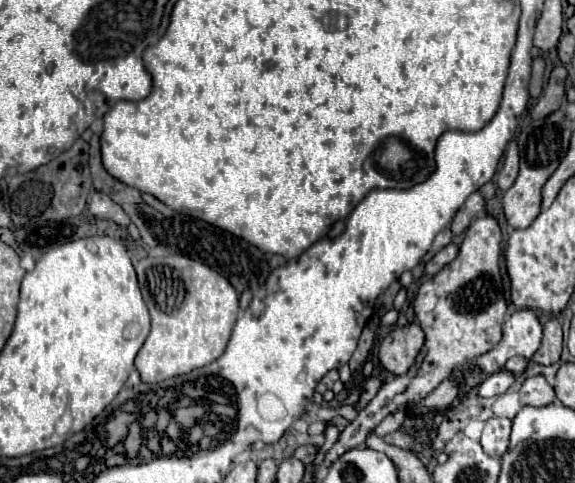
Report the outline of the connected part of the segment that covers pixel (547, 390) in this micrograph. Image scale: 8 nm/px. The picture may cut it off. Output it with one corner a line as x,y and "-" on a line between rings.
536,375
536,377
528,377
520,389
520,403
522,405
532,405
532,407
544,407
544,405
550,405
554,403
556,395
554,395
554,389
552,385
542,377
542,375

